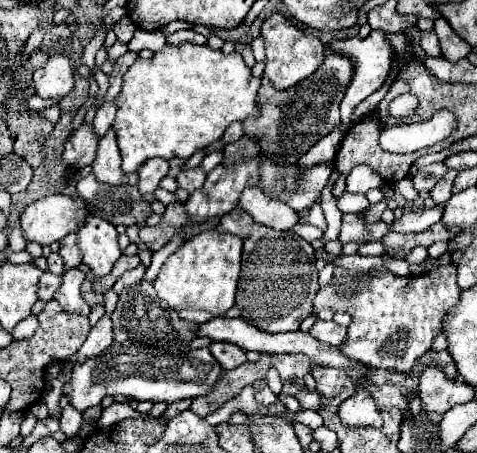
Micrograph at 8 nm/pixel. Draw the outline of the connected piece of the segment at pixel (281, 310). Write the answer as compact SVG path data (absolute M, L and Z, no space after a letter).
M240 207L226 213L216 225L216 231L238 235L244 243L242 273L236 291L236 305L242 311L240 317L268 333L296 331L312 313L312 299L318 291L312 245L290 231L276 231L254 223L254 219Z

